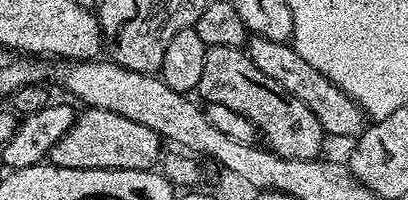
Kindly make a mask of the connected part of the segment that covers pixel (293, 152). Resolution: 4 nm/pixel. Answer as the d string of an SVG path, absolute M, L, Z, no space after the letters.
M208 46L205 52L205 68L201 72L201 84L197 91L204 103L216 102L241 112L253 123L261 135L266 149L272 150L282 158L309 160L322 155L325 135L317 116L297 96L293 96L277 80L269 80L251 57L240 47Z

